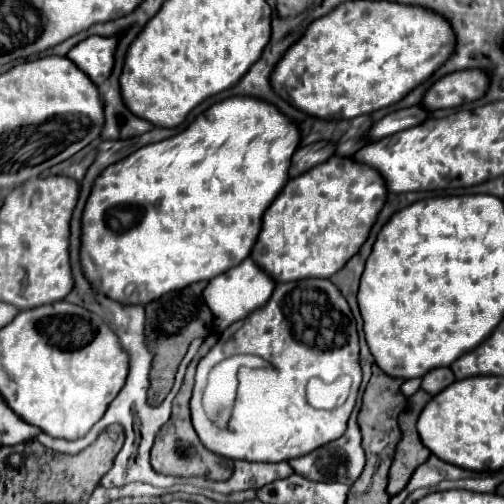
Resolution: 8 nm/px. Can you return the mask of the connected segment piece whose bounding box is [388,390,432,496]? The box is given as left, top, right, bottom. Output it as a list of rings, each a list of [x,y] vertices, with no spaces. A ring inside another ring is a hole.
[[[418,390],[414,396],[408,398],[408,408],[400,414],[400,430],[402,430],[402,440],[396,448],[396,456],[390,468],[390,478],[388,478],[388,494],[394,496],[402,492],[414,474],[414,470],[424,464],[430,456],[430,450],[420,442],[420,436],[416,432],[416,420],[424,406],[432,400],[430,394],[424,390]]]

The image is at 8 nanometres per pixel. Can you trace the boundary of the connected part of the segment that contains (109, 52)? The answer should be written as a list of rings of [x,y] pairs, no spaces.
[[[90,36],[72,48],[68,52],[68,58],[72,58],[78,68],[86,70],[90,80],[94,80],[94,84],[100,86],[112,74],[116,46],[118,46],[116,38]]]

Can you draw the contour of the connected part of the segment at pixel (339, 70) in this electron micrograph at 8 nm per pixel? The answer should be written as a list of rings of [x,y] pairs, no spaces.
[[[342,2],[330,14],[314,20],[308,26],[306,34],[286,52],[286,56],[278,62],[278,66],[272,72],[272,86],[292,106],[296,106],[296,108],[300,108],[312,116],[318,116],[324,120],[332,120],[338,114],[340,114],[340,118],[356,118],[356,116],[370,114],[374,110],[386,108],[390,104],[396,104],[398,100],[402,100],[410,90],[414,90],[424,80],[428,80],[454,54],[454,50],[456,50],[456,36],[454,36],[452,26],[446,20],[442,20],[442,14],[434,14],[432,10],[422,10],[420,6],[406,6],[406,4],[398,4],[398,2]]]

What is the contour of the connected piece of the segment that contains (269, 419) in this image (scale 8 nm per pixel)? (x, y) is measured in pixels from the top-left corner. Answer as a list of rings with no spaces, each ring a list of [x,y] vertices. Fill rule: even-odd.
[[[304,278],[296,282],[276,284],[270,302],[262,310],[254,310],[246,318],[228,326],[216,346],[200,360],[196,370],[194,394],[190,400],[192,424],[202,440],[202,444],[226,458],[232,460],[250,460],[250,462],[284,462],[340,438],[346,430],[346,422],[354,410],[358,388],[362,382],[360,370],[360,348],[356,320],[350,312],[348,302],[344,300],[338,286],[328,278]],[[234,354],[254,354],[264,358],[276,370],[274,376],[274,398],[270,400],[236,400],[232,406],[232,418],[228,420],[228,430],[220,430],[202,408],[202,392],[208,382],[208,372],[222,360]],[[312,376],[320,376],[328,382],[338,376],[352,376],[352,390],[348,400],[332,410],[316,410],[306,400],[306,384]]]

